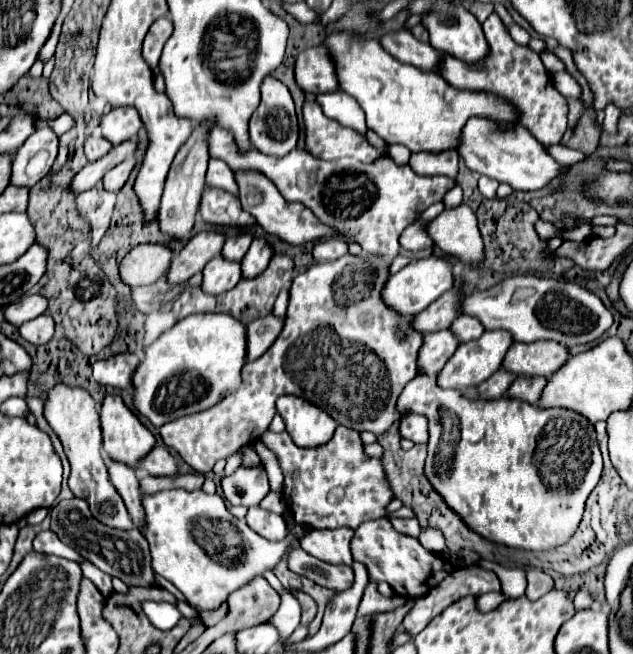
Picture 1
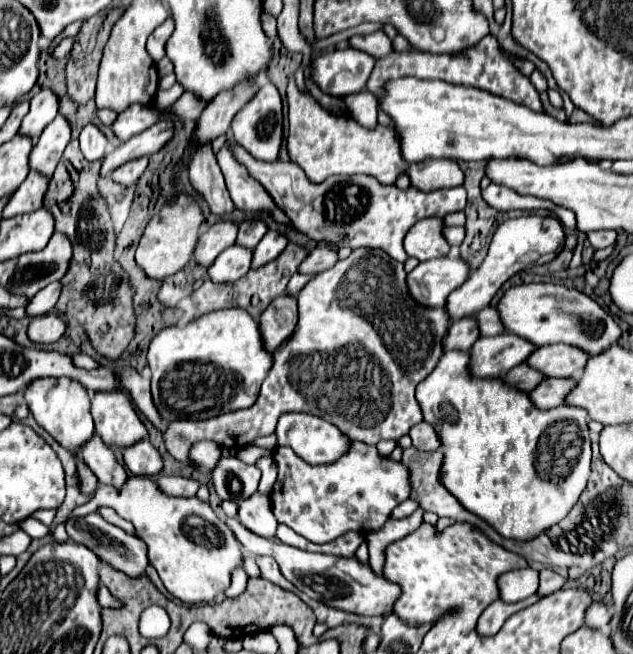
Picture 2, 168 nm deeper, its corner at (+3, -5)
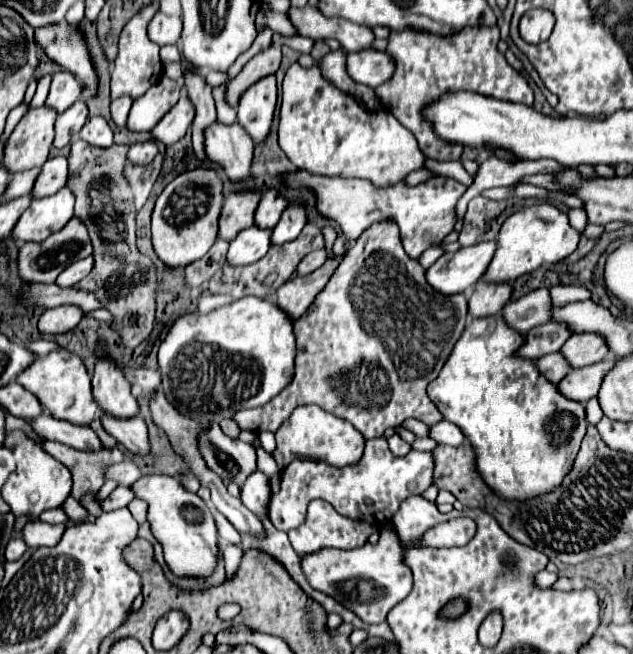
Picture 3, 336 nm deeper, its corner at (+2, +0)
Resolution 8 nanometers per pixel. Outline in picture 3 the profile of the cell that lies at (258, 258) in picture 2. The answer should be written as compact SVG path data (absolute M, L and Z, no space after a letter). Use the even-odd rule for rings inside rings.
M294 200L284 212L280 222L272 230L272 244L286 244L294 240L308 222L308 214L302 200Z

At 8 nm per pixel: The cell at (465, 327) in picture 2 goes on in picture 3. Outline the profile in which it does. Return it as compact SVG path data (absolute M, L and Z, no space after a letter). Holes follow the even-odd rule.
M478 282L470 300L468 308L474 318L484 318L484 316L496 316L512 298L514 288L506 282Z

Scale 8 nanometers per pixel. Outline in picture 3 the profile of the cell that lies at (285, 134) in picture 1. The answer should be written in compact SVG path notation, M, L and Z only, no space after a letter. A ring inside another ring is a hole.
M264 76L252 84L240 98L238 122L258 144L262 142L272 126L276 108L276 76Z

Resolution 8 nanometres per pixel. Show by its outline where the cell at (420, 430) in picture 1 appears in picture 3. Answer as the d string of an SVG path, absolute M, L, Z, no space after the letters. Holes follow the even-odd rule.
M438 422L434 426L430 426L430 438L434 438L438 444L450 444L450 446L458 446L466 440L464 432L450 422Z

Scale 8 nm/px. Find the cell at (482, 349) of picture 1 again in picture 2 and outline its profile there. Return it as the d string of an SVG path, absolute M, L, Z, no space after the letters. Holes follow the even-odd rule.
M499 333L497 337L481 337L469 351L469 375L473 379L495 379L505 375L515 365L521 365L535 345L513 335Z

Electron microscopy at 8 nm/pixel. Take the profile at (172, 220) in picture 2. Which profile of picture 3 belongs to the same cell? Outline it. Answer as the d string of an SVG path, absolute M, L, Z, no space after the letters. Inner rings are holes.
M200 166L176 176L156 200L152 214L152 244L158 258L170 268L184 268L202 258L218 238L224 182L212 166Z

